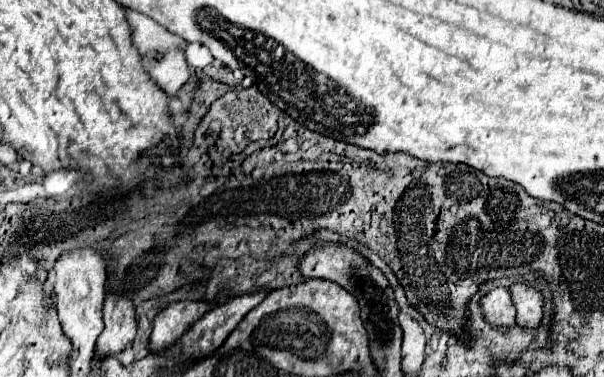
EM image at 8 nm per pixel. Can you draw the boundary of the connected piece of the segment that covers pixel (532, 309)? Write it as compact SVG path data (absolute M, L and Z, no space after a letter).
M516 282L516 284L512 284L510 294L512 294L512 302L518 310L516 324L526 330L536 330L544 316L542 290L532 284L526 284L526 282Z

